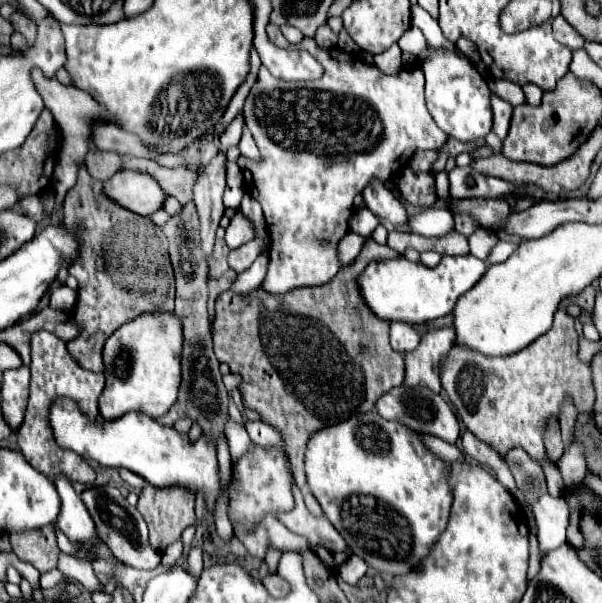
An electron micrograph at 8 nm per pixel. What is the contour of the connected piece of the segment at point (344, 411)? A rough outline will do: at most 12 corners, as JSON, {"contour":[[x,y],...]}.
{"contour":[[369,238],[329,284],[227,290],[215,356],[243,406],[303,458],[325,426],[403,384],[357,276]]}

